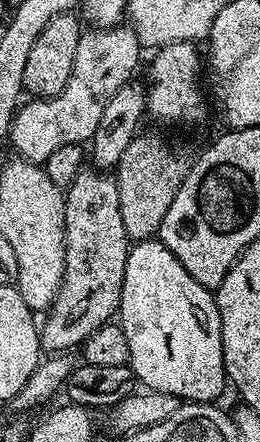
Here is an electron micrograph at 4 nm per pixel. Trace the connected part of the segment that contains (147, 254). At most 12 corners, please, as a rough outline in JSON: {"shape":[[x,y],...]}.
{"shape":[[159,239],[128,250],[133,377],[182,402],[226,389],[215,295]]}

